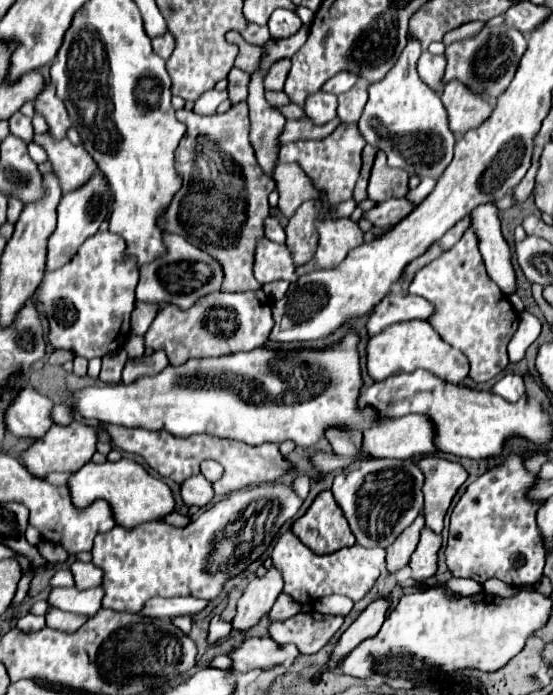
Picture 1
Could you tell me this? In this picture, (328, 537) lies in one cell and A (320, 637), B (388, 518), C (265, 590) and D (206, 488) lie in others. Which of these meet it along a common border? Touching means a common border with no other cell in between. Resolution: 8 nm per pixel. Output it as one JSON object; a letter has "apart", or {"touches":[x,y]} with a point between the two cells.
{"A":"apart","B":{"touches":[344,515]},"C":"apart","D":"apart"}

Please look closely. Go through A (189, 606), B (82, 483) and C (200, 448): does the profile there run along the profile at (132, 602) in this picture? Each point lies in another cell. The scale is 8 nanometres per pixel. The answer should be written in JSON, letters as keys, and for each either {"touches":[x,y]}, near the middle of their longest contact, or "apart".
{"A":{"touches":[170,597]},"B":{"touches":[139,525]},"C":{"touches":[251,487]}}

